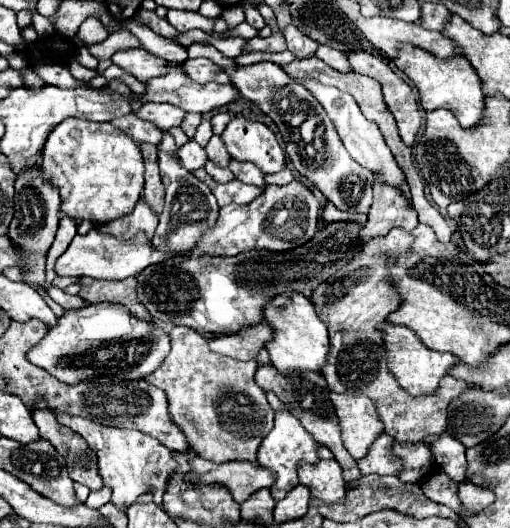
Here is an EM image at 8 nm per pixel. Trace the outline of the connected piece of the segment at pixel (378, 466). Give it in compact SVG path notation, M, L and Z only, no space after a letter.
M382 434L376 444L372 444L368 448L368 454L364 458L358 460L358 468L364 476L368 474L398 474L398 468L402 468L400 460L396 460L396 456L392 456L392 436Z

